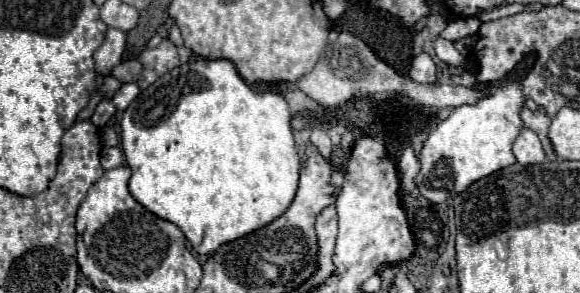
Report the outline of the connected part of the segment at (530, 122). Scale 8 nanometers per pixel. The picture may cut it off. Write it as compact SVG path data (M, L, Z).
M523 108L519 114L521 114L521 118L523 118L523 126L529 128L529 130L533 130L533 132L539 136L539 140L541 140L541 144L543 144L543 150L545 150L545 158L547 158L549 162L557 160L557 158L555 158L555 152L553 152L553 148L551 148L551 144L549 144L549 138L547 138L547 130L549 130L551 118L545 116L545 112L541 112L541 110L531 112L529 108Z

